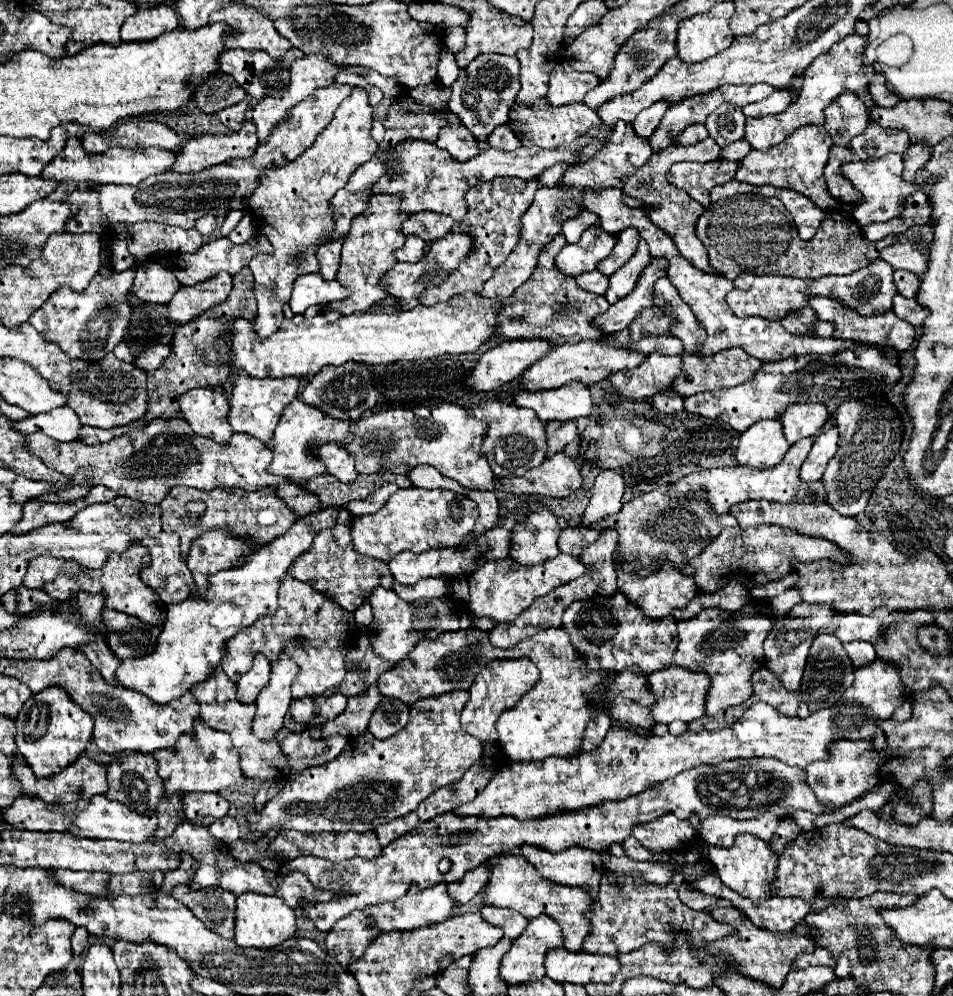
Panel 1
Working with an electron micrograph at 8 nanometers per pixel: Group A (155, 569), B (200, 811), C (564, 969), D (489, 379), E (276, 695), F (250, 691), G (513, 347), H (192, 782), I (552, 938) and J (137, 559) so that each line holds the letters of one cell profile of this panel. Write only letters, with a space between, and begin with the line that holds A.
A
B
C
D G
E
F
H
I
J

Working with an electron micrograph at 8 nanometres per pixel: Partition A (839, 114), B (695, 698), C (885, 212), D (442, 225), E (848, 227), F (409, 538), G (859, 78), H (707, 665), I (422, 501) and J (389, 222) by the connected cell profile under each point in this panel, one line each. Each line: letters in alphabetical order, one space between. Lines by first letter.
A
B
C
D
E
F I
G
H
J

